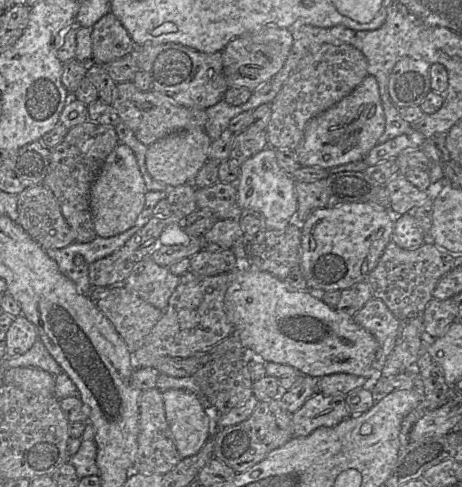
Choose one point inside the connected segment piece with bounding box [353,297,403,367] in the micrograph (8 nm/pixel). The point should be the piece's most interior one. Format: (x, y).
(375, 316)

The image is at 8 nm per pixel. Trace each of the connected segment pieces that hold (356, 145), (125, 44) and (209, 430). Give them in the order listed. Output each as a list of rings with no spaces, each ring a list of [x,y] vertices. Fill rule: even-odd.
[[[368,75],[349,95],[306,124],[303,140],[295,150],[296,158],[302,167],[321,167],[325,169],[362,160],[378,144],[378,139],[383,134],[384,129],[385,116],[379,87],[375,77]]]
[[[111,12],[91,27],[91,61],[99,66],[129,54],[133,41],[121,22]]]
[[[169,389],[162,392],[167,423],[181,458],[197,454],[206,440],[214,434],[212,413],[207,411],[197,396],[187,390]]]

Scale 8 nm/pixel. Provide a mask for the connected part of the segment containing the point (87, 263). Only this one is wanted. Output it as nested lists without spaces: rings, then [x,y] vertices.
[[[133,226],[109,238],[97,236],[88,243],[74,242],[62,249],[46,251],[57,262],[60,271],[75,283],[79,293],[90,297],[94,288],[89,280],[91,264],[120,249],[139,229]]]

